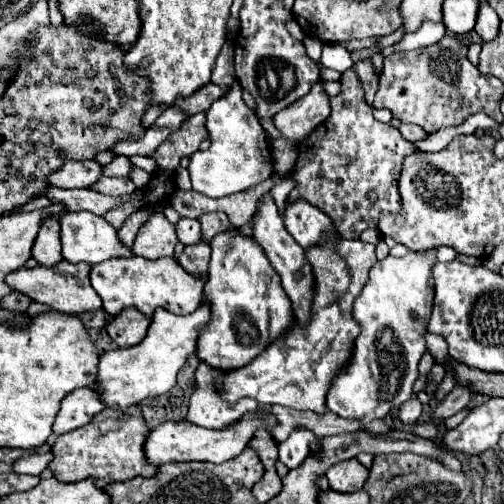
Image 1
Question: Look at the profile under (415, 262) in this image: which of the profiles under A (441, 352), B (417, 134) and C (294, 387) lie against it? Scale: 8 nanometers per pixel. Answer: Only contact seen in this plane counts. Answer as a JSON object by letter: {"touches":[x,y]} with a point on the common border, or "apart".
{"A":{"touches":[425,341]},"B":"apart","C":{"touches":[354,339]}}

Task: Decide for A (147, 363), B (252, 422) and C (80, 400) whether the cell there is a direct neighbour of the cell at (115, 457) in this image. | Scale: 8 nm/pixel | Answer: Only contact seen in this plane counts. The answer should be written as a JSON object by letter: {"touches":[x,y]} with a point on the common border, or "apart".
{"A":{"touches":[122,409]},"B":{"touches":[146,453]},"C":{"touches":[83,425]}}

